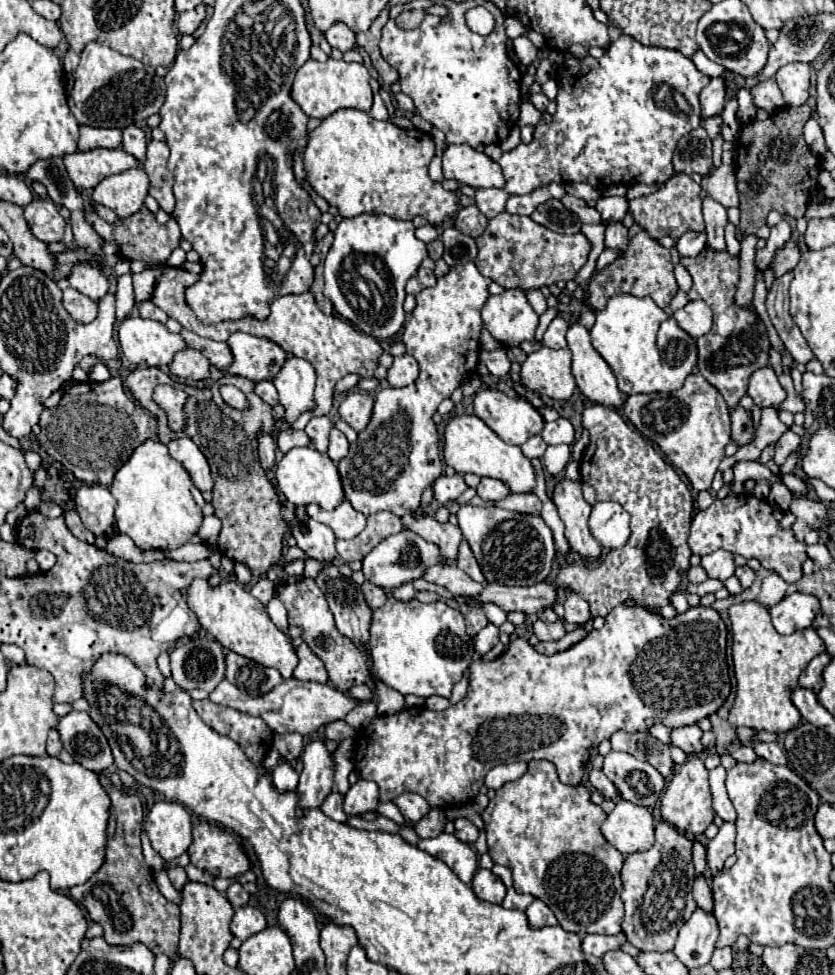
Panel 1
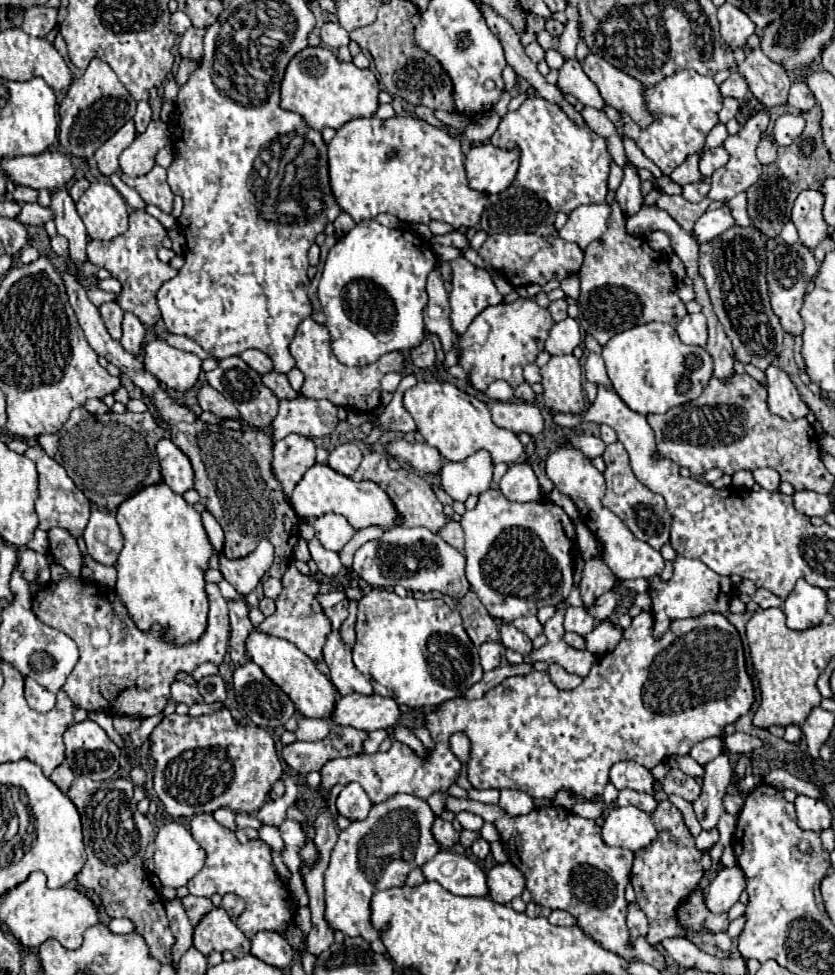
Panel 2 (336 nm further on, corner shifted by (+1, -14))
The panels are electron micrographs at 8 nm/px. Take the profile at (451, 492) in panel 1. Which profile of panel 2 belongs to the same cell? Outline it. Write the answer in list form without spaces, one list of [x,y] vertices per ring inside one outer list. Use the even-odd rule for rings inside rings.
[[[480,450],[462,462],[446,462],[440,472],[442,488],[452,500],[466,502],[470,494],[480,494],[492,486],[494,464],[488,452]]]

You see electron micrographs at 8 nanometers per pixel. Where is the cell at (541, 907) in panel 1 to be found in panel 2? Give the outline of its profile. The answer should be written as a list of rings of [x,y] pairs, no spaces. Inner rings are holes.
[[[554,910],[548,920],[556,926],[574,926],[576,924],[576,918],[570,912],[562,912],[562,910]]]

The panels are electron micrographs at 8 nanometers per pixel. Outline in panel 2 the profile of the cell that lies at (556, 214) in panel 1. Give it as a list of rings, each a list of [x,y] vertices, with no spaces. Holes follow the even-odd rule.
[[[510,184],[504,192],[488,196],[488,204],[482,214],[480,226],[488,234],[516,234],[516,232],[526,234],[528,232],[528,234],[548,236],[548,234],[556,234],[554,218],[556,218],[556,212],[548,208],[546,200],[540,200],[536,194],[520,188],[518,184]]]

